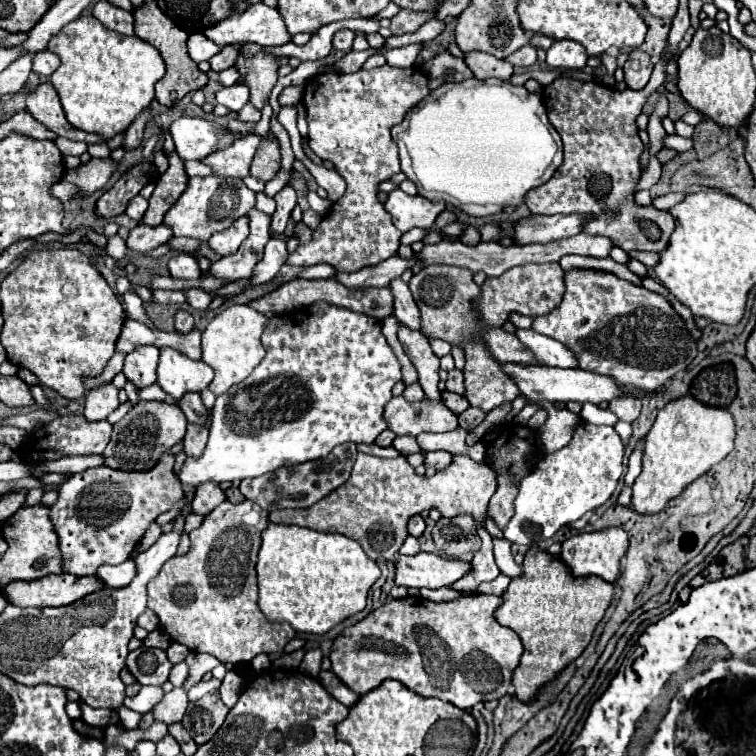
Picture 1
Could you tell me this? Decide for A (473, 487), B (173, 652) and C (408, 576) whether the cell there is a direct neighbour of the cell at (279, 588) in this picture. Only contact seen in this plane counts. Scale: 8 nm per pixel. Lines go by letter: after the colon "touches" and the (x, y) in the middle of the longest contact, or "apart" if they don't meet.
A: touches (330, 532)
B: apart
C: apart

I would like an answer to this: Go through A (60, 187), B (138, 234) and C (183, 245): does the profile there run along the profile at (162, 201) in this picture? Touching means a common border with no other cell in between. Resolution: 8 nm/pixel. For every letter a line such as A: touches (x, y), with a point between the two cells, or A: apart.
A: apart
B: touches (150, 225)
C: apart

